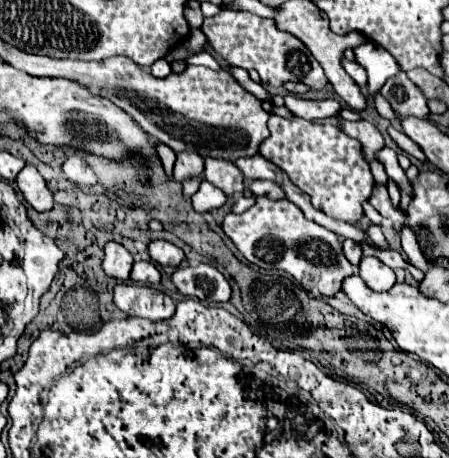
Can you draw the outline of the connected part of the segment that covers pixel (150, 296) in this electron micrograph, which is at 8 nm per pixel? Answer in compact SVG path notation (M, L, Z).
M120 283L114 287L114 305L132 317L144 317L150 321L170 319L176 309L174 301L166 293L150 285L128 283Z

